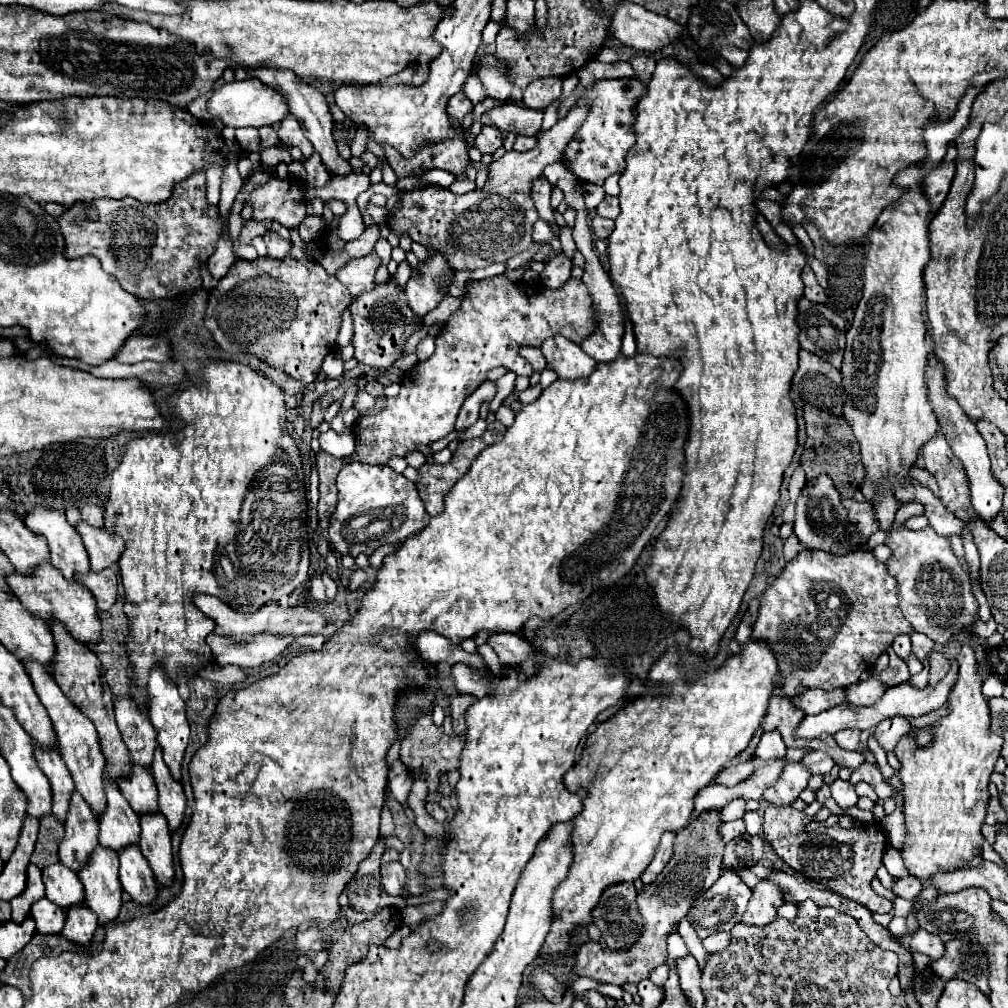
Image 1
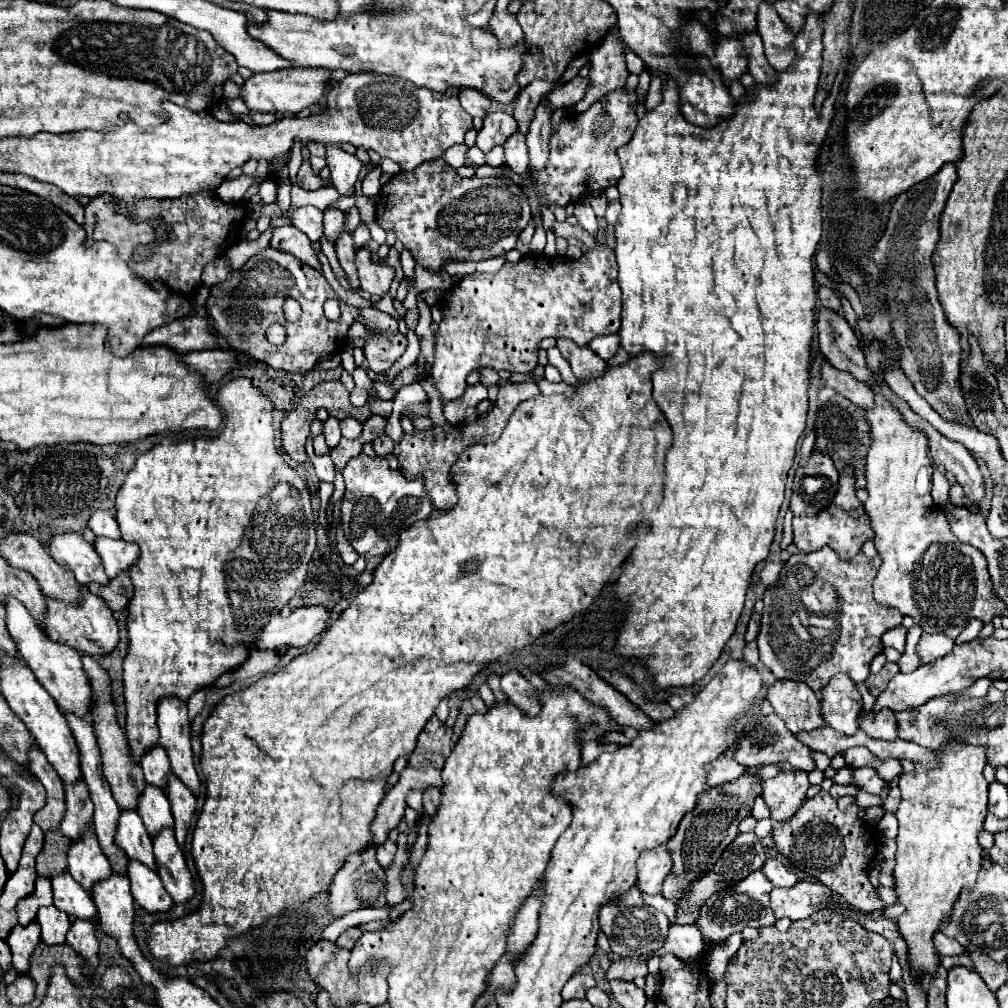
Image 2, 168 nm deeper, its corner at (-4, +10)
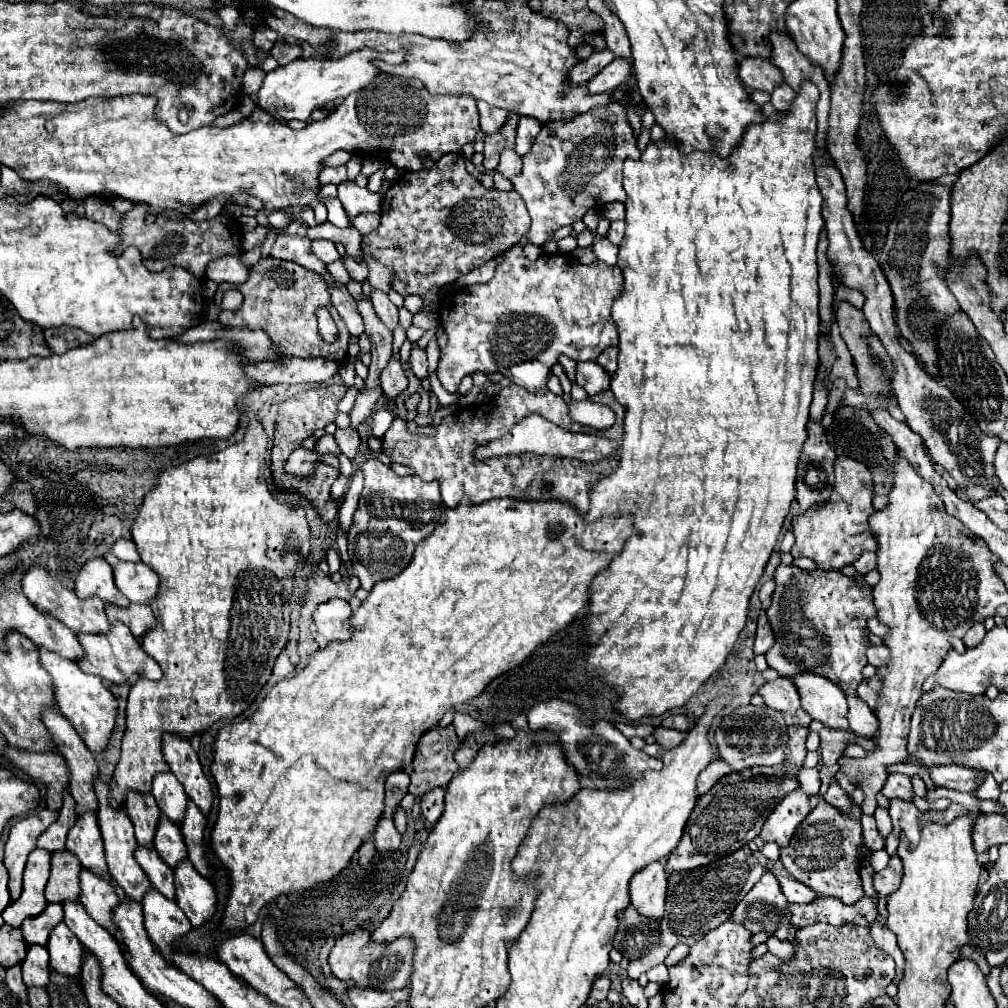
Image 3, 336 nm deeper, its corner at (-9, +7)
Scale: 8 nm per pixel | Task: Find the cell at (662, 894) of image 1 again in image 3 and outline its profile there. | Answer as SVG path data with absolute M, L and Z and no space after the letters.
M788 727L788 761L782 765L774 767L750 767L738 773L730 773L722 777L708 793L698 797L698 803L686 823L684 835L678 843L678 847L668 855L666 861L666 871L692 871L698 867L706 867L714 863L714 859L726 857L740 847L744 847L750 839L754 839L768 813L774 809L774 805L794 791L798 787L796 773L804 763L806 757L806 737L808 729L806 727Z

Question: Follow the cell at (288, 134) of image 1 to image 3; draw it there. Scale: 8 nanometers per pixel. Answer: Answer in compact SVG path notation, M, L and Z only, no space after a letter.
M340 165L340 167L324 167L320 171L320 183L326 185L326 183L342 183L346 179L346 165Z

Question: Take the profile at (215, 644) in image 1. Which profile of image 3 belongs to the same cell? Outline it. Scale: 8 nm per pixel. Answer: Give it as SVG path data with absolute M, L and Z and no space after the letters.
M330 599L322 605L318 605L318 609L314 611L312 623L316 627L316 631L320 635L324 635L324 639L328 643L332 641L346 641L350 639L350 625L348 625L348 617L350 617L350 605L344 599Z

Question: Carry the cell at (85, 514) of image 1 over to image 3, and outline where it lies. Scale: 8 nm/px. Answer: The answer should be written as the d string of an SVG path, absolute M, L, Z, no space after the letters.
M118 539L114 541L112 553L122 561L140 561L140 555L132 543L132 539Z

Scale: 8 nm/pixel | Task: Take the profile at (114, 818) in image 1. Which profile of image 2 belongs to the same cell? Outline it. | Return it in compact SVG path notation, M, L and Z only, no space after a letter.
M121 812L115 842L125 850L131 860L141 862L155 872L157 866L153 858L153 842L137 812Z

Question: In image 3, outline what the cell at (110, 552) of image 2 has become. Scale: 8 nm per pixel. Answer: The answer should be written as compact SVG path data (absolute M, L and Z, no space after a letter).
M142 561L138 563L122 563L114 567L116 587L132 601L132 603L150 603L158 589L158 575L150 571Z

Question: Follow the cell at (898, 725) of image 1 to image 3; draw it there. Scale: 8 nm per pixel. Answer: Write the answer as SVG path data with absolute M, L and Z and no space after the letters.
M780 563L776 573L774 573L774 581L776 581L776 589L772 593L772 605L768 607L768 621L774 629L776 641L774 647L770 647L770 651L766 653L766 661L772 669L776 669L782 677L794 677L798 673L816 673L822 677L832 679L834 683L838 683L846 697L848 697L848 721L850 721L850 729L856 735L864 735L864 737L874 737L878 733L878 717L874 715L874 709L870 709L858 695L856 689L862 683L862 669L866 667L868 659L866 659L866 651L868 651L868 635L866 635L866 623L870 617L876 617L876 607L872 601L872 585L866 583L864 575L858 573L854 577L846 577L840 571L824 571L824 569L814 569L814 571L806 571L800 569L796 565L784 565Z

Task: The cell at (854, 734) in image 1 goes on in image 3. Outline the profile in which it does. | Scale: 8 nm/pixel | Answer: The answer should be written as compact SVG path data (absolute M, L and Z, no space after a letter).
M814 673L796 675L792 681L798 687L804 711L812 719L824 723L830 729L848 729L848 699L844 691L836 687L836 683L830 683L830 679Z

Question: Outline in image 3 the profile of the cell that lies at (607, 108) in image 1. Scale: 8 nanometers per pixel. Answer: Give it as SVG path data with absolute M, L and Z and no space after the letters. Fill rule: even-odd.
M618 101L608 103L606 107L596 107L594 111L582 113L582 115L574 117L574 121L542 125L542 131L538 133L530 153L526 157L522 157L524 159L522 173L510 179L514 185L514 191L518 191L522 195L522 199L528 207L528 213L532 217L530 231L526 233L530 243L542 247L554 235L554 231L558 231L564 225L572 225L574 221L580 221L588 209L598 209L610 201L624 201L626 193L622 189L622 163L626 157L638 159L640 149L636 145L634 131L626 119L626 109ZM608 115L616 115L616 121L610 123L610 121L602 119Z

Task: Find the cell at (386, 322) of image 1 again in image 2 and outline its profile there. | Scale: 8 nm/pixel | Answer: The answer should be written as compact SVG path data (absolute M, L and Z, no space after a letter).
M371 334L363 348L369 368L379 376L387 374L389 368L401 358L407 348L407 338L403 334Z

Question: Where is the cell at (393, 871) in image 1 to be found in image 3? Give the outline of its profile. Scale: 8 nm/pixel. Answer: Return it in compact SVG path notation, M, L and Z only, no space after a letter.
M382 817L374 829L374 841L378 853L396 851L400 847L400 833L394 827L394 821L390 817Z

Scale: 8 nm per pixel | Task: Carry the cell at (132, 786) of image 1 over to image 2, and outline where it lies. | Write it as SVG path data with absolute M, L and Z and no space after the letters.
M147 786L139 800L139 816L149 832L155 838L163 828L173 828L173 816L169 808L169 800L161 788Z

